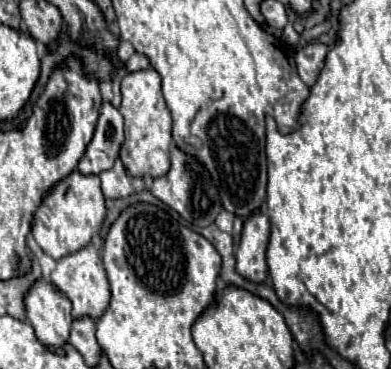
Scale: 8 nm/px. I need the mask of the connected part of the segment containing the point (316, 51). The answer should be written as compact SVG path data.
M312 43L296 53L298 75L308 87L312 87L314 79L318 79L318 71L322 71L322 63L326 63L326 51L328 45Z

